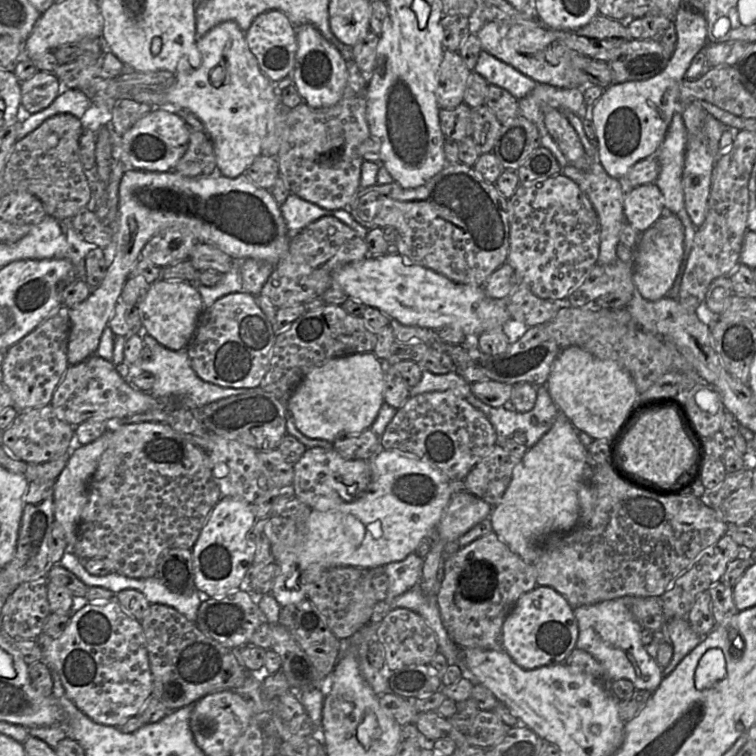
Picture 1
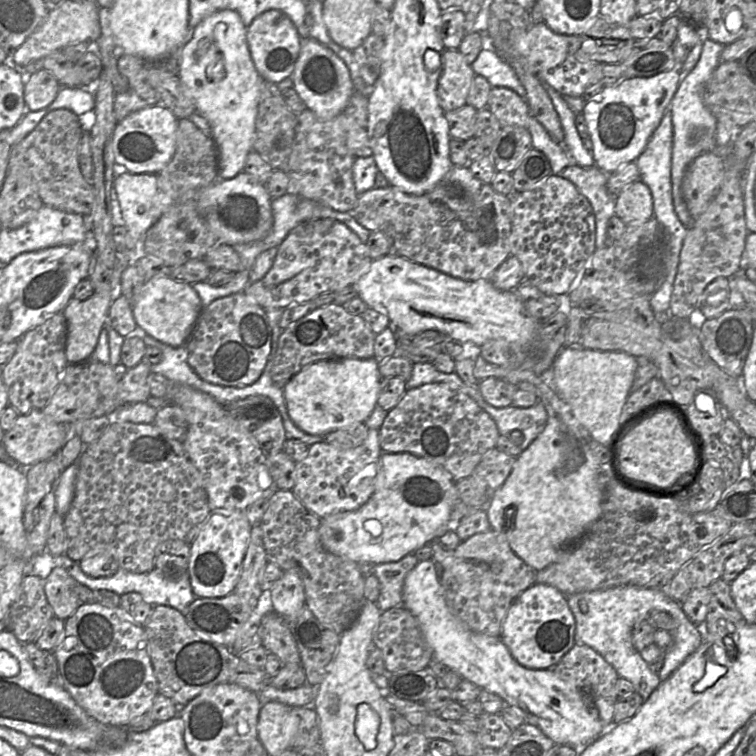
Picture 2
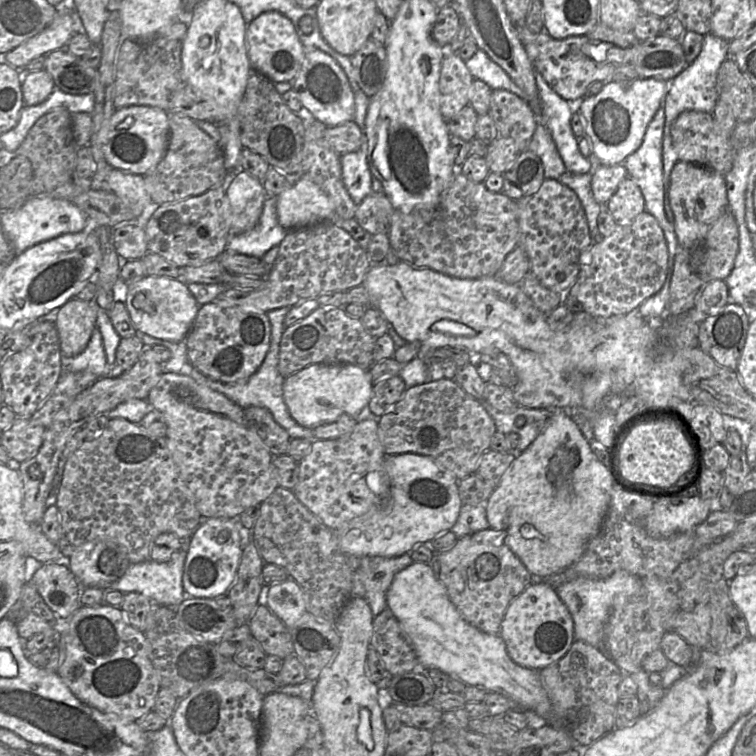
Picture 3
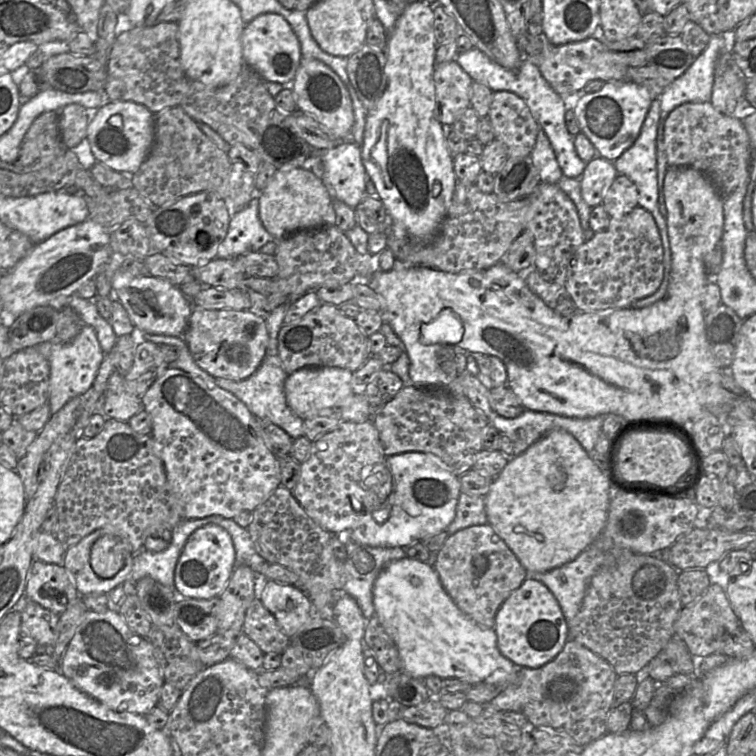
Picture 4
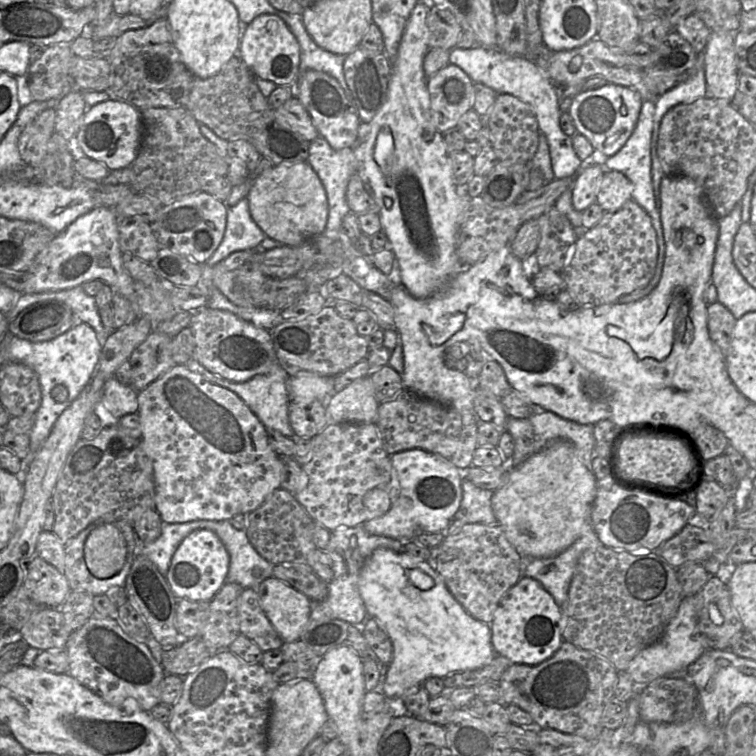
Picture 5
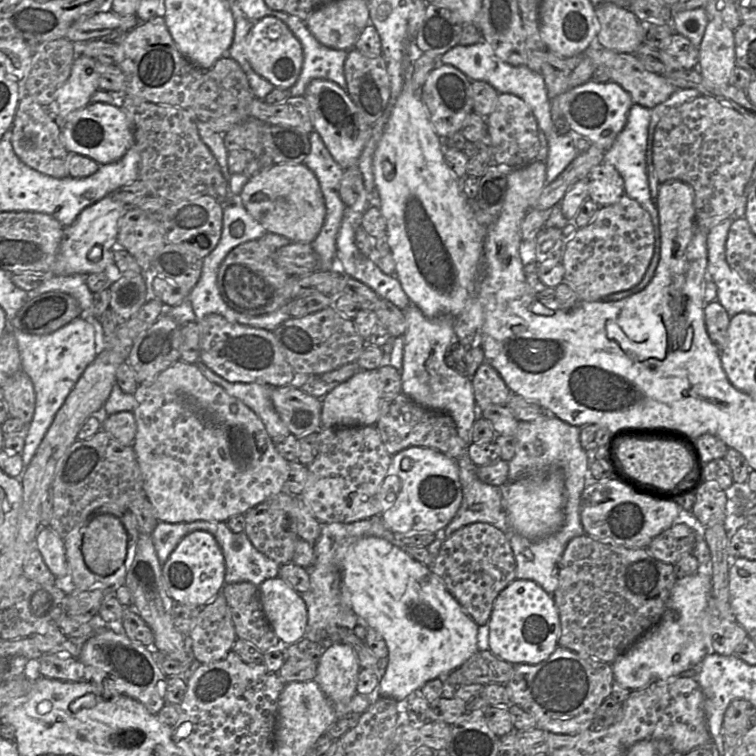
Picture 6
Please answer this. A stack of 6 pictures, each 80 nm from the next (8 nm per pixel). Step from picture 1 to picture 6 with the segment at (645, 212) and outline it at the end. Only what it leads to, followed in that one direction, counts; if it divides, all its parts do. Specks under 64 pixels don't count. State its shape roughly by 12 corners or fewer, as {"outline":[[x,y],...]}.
{"outline":[[602,163],[588,176],[589,199],[610,206],[625,194],[617,169]]}

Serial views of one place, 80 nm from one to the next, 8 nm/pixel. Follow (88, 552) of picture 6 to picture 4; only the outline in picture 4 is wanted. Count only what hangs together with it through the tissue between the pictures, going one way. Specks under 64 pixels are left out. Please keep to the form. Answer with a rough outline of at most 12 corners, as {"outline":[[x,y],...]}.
{"outline":[[106,534],[91,548],[90,564],[100,578],[125,565],[121,537]]}

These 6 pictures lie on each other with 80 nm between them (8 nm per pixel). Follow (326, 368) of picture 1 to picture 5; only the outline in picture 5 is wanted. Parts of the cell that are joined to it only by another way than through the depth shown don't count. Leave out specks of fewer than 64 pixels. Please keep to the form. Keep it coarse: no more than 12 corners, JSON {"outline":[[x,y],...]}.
{"outline":[[300,371],[287,381],[289,401],[327,401],[334,377]]}

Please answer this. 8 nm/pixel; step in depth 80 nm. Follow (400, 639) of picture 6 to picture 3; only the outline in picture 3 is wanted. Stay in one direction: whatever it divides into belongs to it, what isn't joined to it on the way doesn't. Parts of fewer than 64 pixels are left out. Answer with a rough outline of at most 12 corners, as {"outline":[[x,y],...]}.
{"outline":[[429,563],[387,591],[420,666],[549,722],[538,671],[468,623]]}

